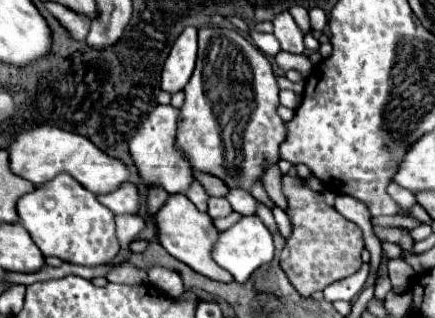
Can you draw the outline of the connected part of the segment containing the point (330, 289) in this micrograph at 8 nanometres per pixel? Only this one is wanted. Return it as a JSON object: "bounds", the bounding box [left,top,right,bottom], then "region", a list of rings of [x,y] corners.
{"bounds":[323,264,369,302],"region":[[[363,264],[357,274],[329,284],[323,290],[325,300],[329,300],[329,302],[335,302],[335,300],[353,300],[361,292],[361,288],[363,288],[363,284],[367,280],[367,272],[369,272],[369,266]]]}

